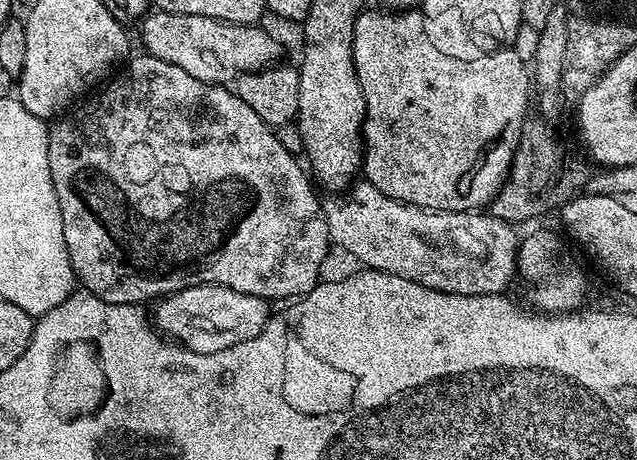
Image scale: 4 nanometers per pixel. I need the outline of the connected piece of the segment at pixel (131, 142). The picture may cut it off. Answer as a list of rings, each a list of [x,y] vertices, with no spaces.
[[[139,53],[132,59],[113,76],[115,79],[99,95],[91,94],[83,107],[75,106],[49,128],[48,165],[52,173],[52,185],[56,189],[56,201],[60,201],[64,245],[68,245],[68,257],[75,280],[85,290],[109,303],[139,305],[145,304],[145,299],[154,301],[201,283],[224,285],[236,289],[236,293],[248,293],[267,301],[294,301],[318,286],[323,278],[322,266],[326,263],[326,254],[332,251],[332,244],[328,221],[322,212],[323,200],[318,199],[314,192],[315,184],[304,170],[303,164],[294,160],[293,153],[274,136],[277,134],[272,128],[260,121],[255,111],[248,109],[248,105],[244,105],[244,101],[240,101],[240,97],[229,86],[200,81],[192,77],[192,73],[184,73],[180,65],[172,65],[155,55]]]

